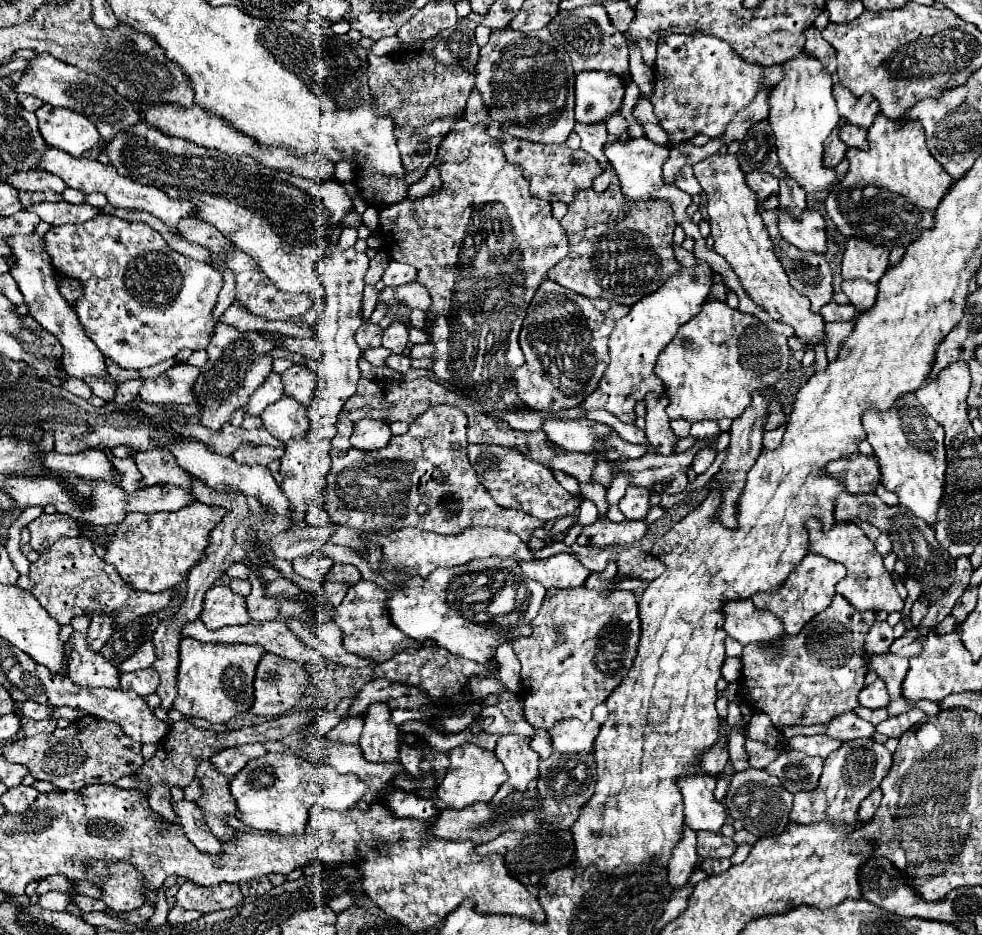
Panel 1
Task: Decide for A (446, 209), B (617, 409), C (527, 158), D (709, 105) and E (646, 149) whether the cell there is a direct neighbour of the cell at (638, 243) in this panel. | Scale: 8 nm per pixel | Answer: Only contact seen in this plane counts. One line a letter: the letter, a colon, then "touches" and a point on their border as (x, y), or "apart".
A: touches (568, 248)
B: touches (658, 288)
C: touches (578, 192)
D: apart
E: touches (625, 197)

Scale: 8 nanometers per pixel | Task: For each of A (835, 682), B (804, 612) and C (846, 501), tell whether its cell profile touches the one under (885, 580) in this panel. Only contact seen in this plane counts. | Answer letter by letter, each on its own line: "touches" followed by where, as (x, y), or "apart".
A: touches (853, 607)
B: touches (832, 560)
C: touches (843, 521)

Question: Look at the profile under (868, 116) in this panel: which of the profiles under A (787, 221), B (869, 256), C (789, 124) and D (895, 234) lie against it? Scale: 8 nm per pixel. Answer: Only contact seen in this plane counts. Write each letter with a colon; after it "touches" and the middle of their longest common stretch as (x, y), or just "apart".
A: apart
B: apart
C: touches (835, 102)
D: touches (874, 120)

